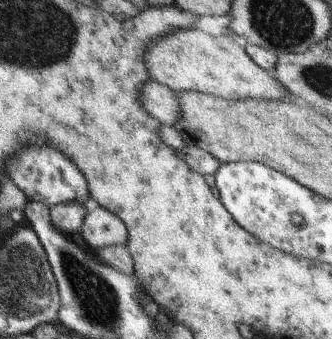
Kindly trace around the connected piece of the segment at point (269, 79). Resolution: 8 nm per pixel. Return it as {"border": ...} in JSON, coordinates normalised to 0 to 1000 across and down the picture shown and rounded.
{"border":[[[599,86],[533,88],[443,145],[449,233],[542,271],[608,271],[672,295],[855,295],[877,280],[831,227],[771,189],[699,97],[645,109]]]}

